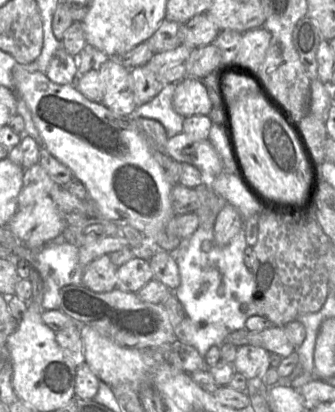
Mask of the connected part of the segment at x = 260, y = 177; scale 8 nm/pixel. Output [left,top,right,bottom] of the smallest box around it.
[224,86,314,207]

